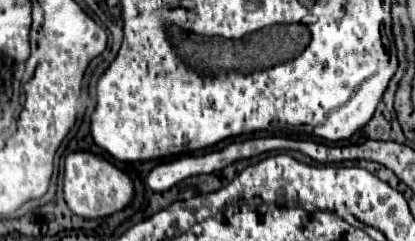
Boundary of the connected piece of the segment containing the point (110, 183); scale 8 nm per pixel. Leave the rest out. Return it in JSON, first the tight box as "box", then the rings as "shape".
{"box":[63,151,135,219],"shape":[[[74,151],[65,157],[63,193],[69,209],[75,215],[81,215],[85,219],[97,219],[123,211],[133,201],[135,187],[125,171],[117,169],[113,163],[105,161],[102,156],[89,151]]]}

